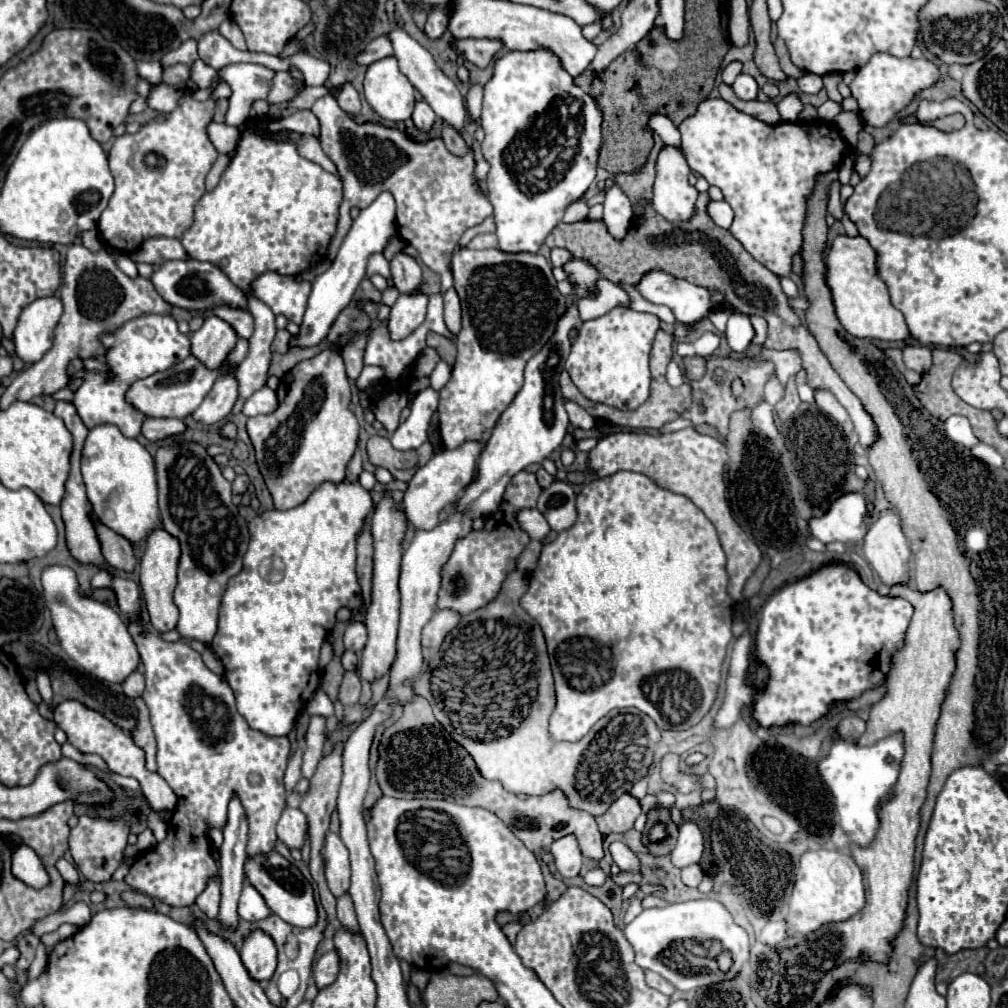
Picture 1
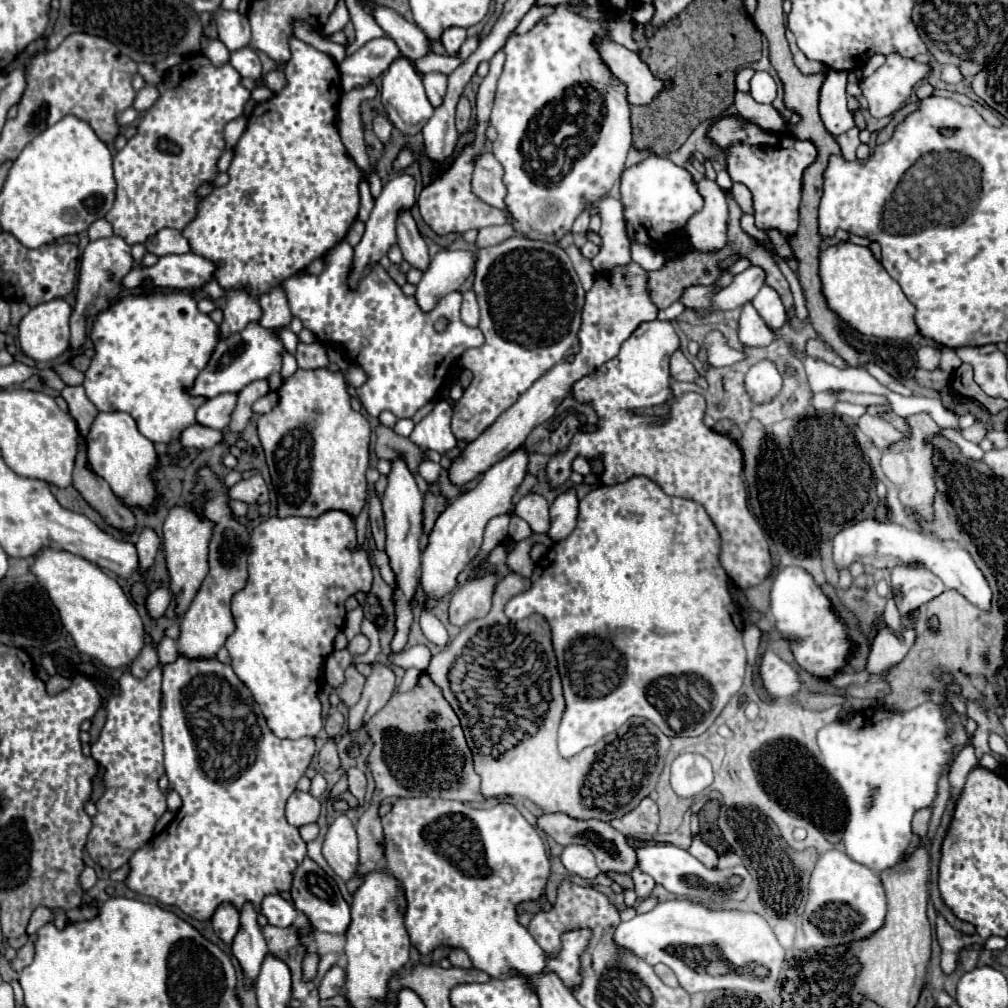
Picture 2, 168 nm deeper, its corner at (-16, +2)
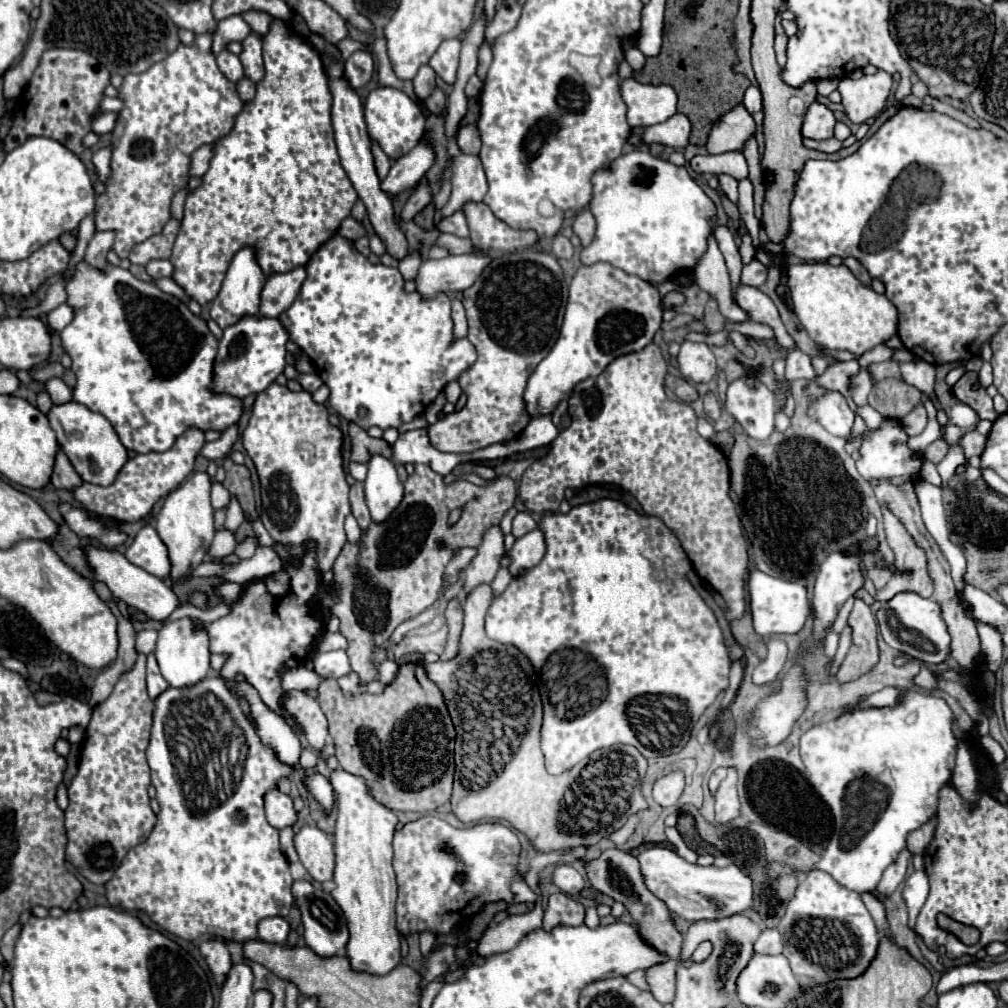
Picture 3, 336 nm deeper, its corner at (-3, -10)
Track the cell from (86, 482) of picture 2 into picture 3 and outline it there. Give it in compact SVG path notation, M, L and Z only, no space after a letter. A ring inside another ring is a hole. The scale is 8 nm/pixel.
M57 451L51 483L55 485L55 489L67 489L67 491L71 491L71 487L79 487L79 483L83 483L81 477L77 475L77 471L73 469L73 465L69 463L67 455L63 455L63 451Z

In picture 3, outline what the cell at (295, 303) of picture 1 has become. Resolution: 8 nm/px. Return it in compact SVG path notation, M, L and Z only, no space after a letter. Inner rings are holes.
M331 237L323 247L319 247L319 251L315 253L315 261L311 259L307 265L307 279L301 287L301 293L297 295L297 299L293 301L293 305L279 315L279 321L283 323L283 327L287 327L287 333L291 335L291 341L295 345L299 345L315 363L317 373L321 375L321 379L325 381L325 385L331 389L331 397L329 397L329 405L347 421L357 423L363 429L369 429L373 425L381 427L381 429L389 429L389 427L401 427L403 423L411 421L413 417L421 415L425 411L425 407L441 393L441 389L449 383L455 381L459 377L461 371L465 371L469 365L475 363L477 359L477 351L475 347L467 341L467 339L453 339L453 321L451 321L451 301L445 293L439 293L435 299L431 301L423 301L419 297L419 293L405 293L403 291L403 277L395 267L385 267L385 265L373 265L367 257L363 257L357 249L353 249L351 241L345 237ZM359 407L367 407L367 417L359 419L357 417L357 409Z

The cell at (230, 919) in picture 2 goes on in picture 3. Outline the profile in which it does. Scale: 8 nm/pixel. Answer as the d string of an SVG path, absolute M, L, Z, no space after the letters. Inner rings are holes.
M203 939L201 941L201 955L205 957L207 965L211 967L217 983L221 985L229 967L231 967L231 957L229 957L229 951L227 951L227 943L221 941L221 939Z

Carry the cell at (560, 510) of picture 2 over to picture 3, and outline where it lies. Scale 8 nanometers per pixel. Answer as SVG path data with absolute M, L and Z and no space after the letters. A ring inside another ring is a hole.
M537 527L535 531L519 537L513 545L513 549L507 553L511 557L511 565L509 571L517 577L525 571L529 571L531 567L535 567L543 555L545 555L545 539L543 539L543 531Z

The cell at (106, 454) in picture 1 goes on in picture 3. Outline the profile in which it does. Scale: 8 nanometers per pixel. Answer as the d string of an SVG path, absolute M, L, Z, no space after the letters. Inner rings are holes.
M71 401L65 405L53 405L47 417L49 417L51 427L57 433L59 445L63 447L65 455L69 457L71 465L75 467L75 471L79 473L83 481L93 483L93 485L107 485L115 481L115 475L119 475L119 467L127 463L129 453L119 441L111 423L103 415L93 413L85 405Z

